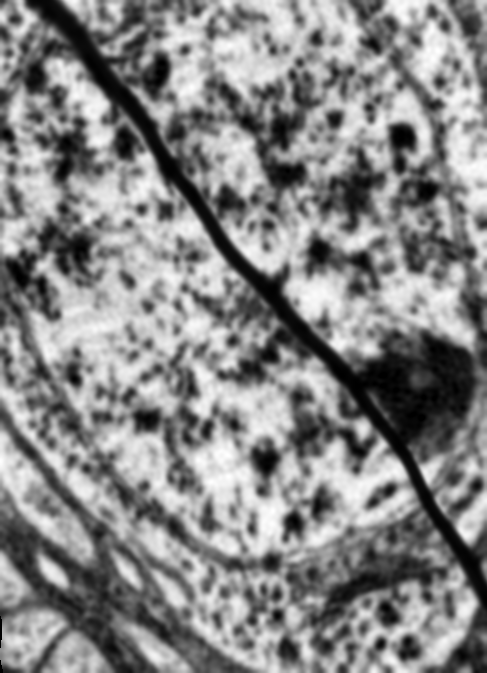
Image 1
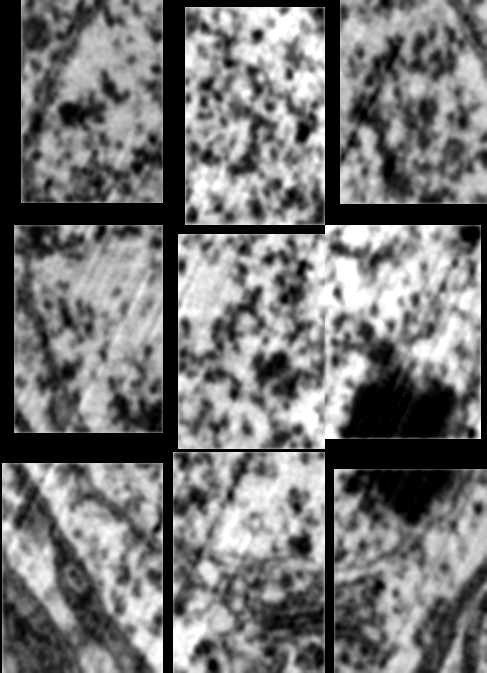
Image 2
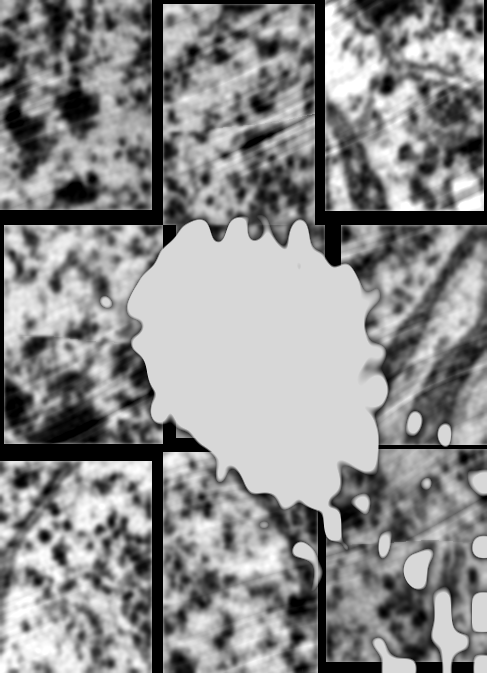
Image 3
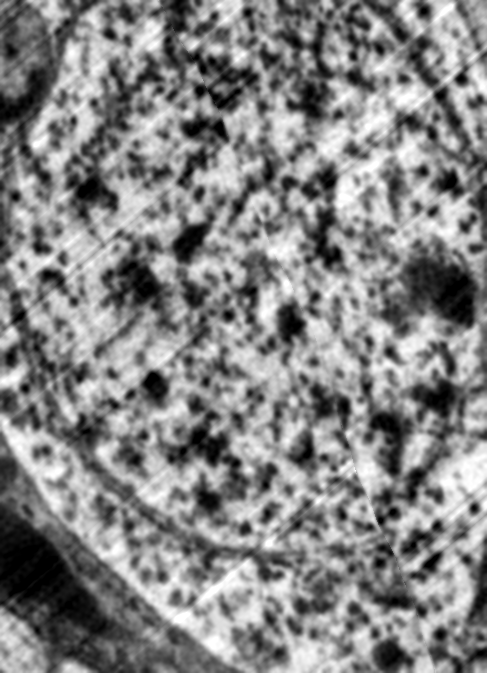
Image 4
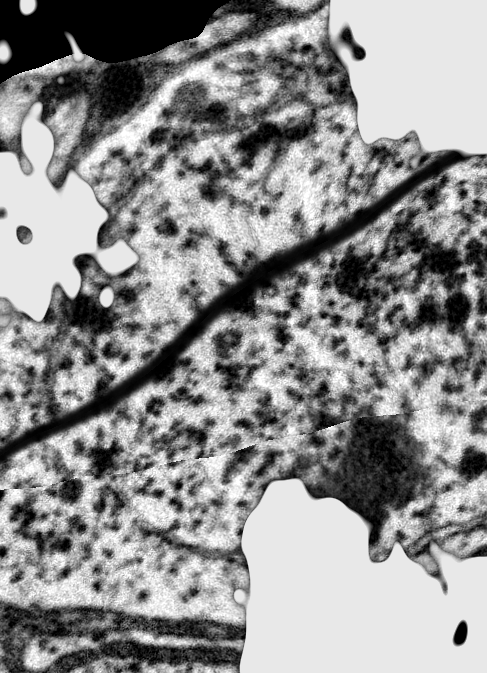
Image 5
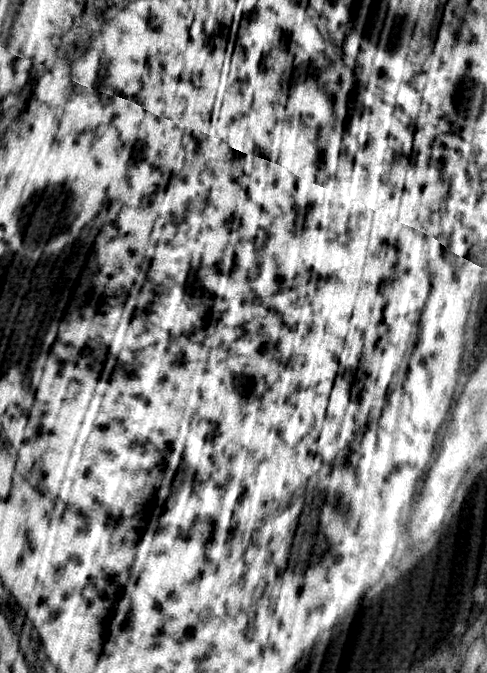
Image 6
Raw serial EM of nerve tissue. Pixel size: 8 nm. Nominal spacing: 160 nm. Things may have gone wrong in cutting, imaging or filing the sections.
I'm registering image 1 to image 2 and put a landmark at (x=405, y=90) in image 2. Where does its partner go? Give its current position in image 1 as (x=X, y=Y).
(x=317, y=96)

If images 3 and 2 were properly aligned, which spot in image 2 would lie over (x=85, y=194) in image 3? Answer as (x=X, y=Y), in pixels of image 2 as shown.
(x=266, y=216)

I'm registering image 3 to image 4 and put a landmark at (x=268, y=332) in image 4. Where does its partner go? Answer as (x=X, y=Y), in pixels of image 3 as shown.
(x=228, y=113)

